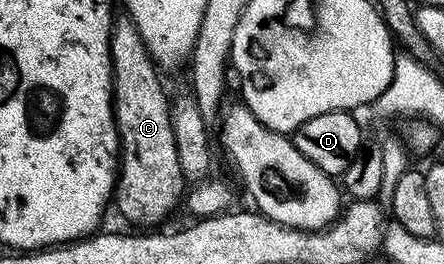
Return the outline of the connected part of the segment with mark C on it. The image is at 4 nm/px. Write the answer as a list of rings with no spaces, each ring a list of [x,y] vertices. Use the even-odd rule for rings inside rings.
[[[121,16],[114,21],[113,35],[109,37],[109,51],[111,52],[111,60],[113,61],[113,118],[117,121],[117,141],[119,143],[119,169],[117,171],[117,184],[115,187],[115,206],[117,202],[117,210],[130,222],[130,227],[133,228],[157,228],[161,221],[176,208],[177,205],[182,205],[183,199],[187,194],[187,183],[183,176],[183,168],[179,168],[179,152],[175,152],[175,132],[171,124],[171,112],[169,107],[171,105],[170,95],[165,95],[165,86],[161,83],[161,78],[158,67],[154,60],[147,52],[141,37],[133,22],[127,16]]]

